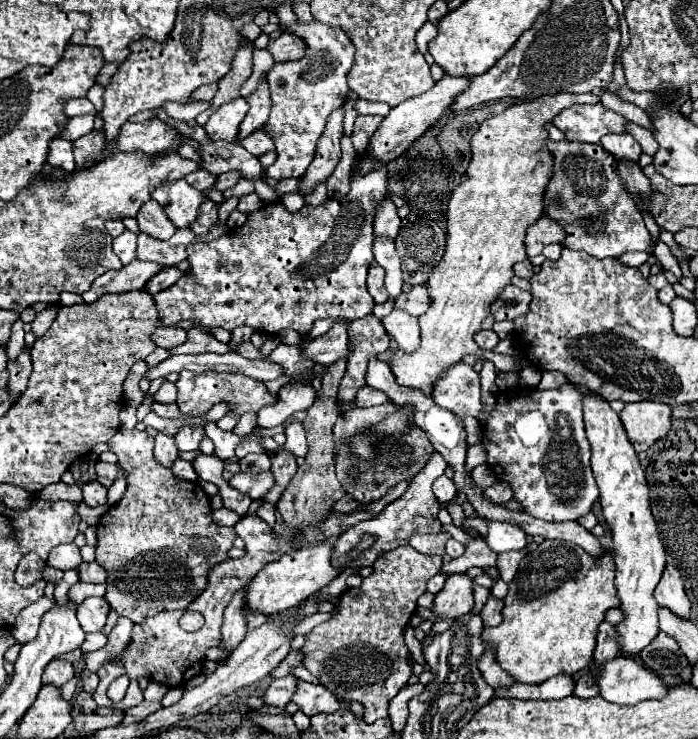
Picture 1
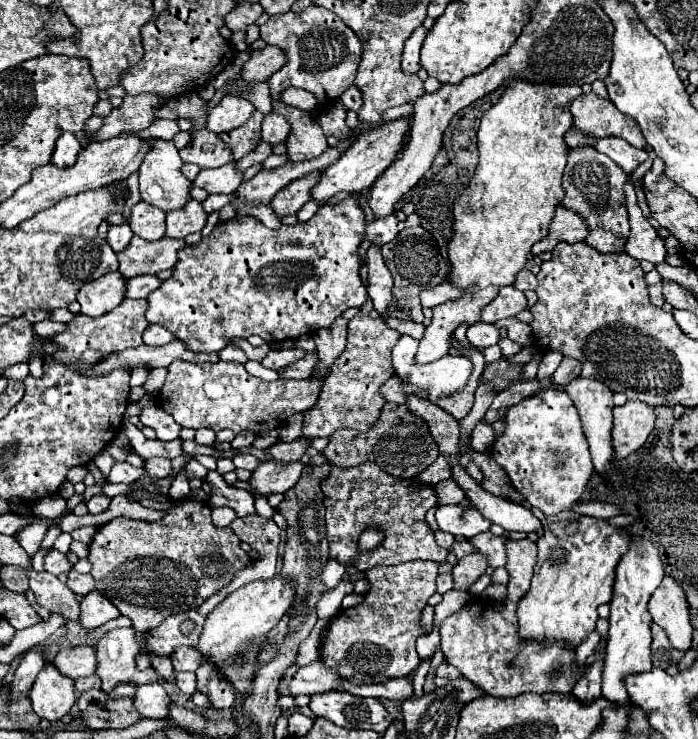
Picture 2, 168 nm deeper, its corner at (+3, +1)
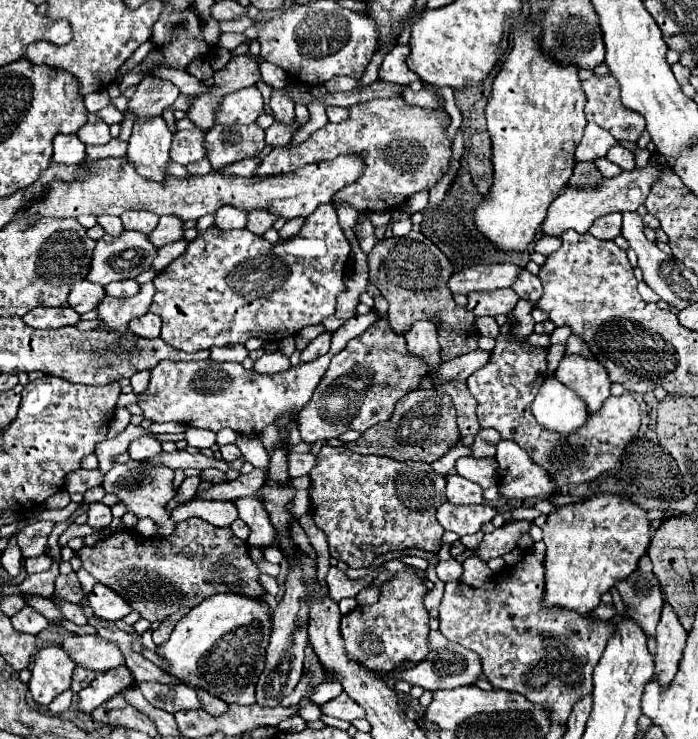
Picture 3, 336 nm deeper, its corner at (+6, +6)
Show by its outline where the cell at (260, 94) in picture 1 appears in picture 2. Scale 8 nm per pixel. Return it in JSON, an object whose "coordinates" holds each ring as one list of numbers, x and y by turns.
{"coordinates":[[256,110,250,116,250,120,246,120,246,124,242,124,242,126,238,126,238,128,234,128,234,130,220,136,232,148,234,160,240,160,244,154,254,150,254,146,260,142,262,120,264,120,264,114]]}

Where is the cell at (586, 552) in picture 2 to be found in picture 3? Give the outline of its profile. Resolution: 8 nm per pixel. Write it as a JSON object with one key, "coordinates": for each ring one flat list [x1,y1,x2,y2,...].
{"coordinates":[[597,493,585,501,559,507,543,525,543,541,547,545,547,589,543,605,555,603,579,613,593,611,605,591,637,569,639,559,649,547,649,539,651,519,629,497]]}

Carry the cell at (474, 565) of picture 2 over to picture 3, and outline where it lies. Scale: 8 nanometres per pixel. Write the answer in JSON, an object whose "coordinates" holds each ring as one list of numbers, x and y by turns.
{"coordinates":[[523,519,523,521,509,521,503,527,495,529,493,533,485,535,485,539,481,541,481,545,477,547,475,555,483,561,489,561,493,557,501,557,509,551,513,551,517,547,517,541,529,533,531,529,531,521]]}

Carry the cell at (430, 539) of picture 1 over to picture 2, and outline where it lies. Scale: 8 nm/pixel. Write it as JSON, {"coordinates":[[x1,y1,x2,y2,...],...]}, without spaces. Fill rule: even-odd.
{"coordinates":[[362,464,358,468,332,468,322,482,326,506,326,538,330,542,330,556,340,562,350,562,360,572,372,566,404,564,408,560,434,560,444,562,450,554,436,544,434,532,425,521,427,511,439,502,432,486,416,480,400,480,378,468,376,464],[372,524,380,526,386,534,380,548,368,554,358,552,358,536]]}

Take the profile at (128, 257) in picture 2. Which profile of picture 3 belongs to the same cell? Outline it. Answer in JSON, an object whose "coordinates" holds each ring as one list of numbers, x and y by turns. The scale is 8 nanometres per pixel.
{"coordinates":[[123,231,119,237,113,235,103,235,93,249,93,259,91,267,87,273,87,281,99,283,99,285,109,285,111,281,123,281,123,279,135,279,139,273,147,271,151,267,151,261,155,259,157,249,149,243,147,235,139,231]]}

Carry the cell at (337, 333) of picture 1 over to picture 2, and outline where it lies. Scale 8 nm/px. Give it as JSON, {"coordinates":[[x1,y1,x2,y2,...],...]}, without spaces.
{"coordinates":[[302,348,270,350,270,352,260,360,260,364,266,366,266,368,272,368,272,370,280,370,280,368,286,368,288,364,300,360,302,356,304,356,304,350,302,350]]}

